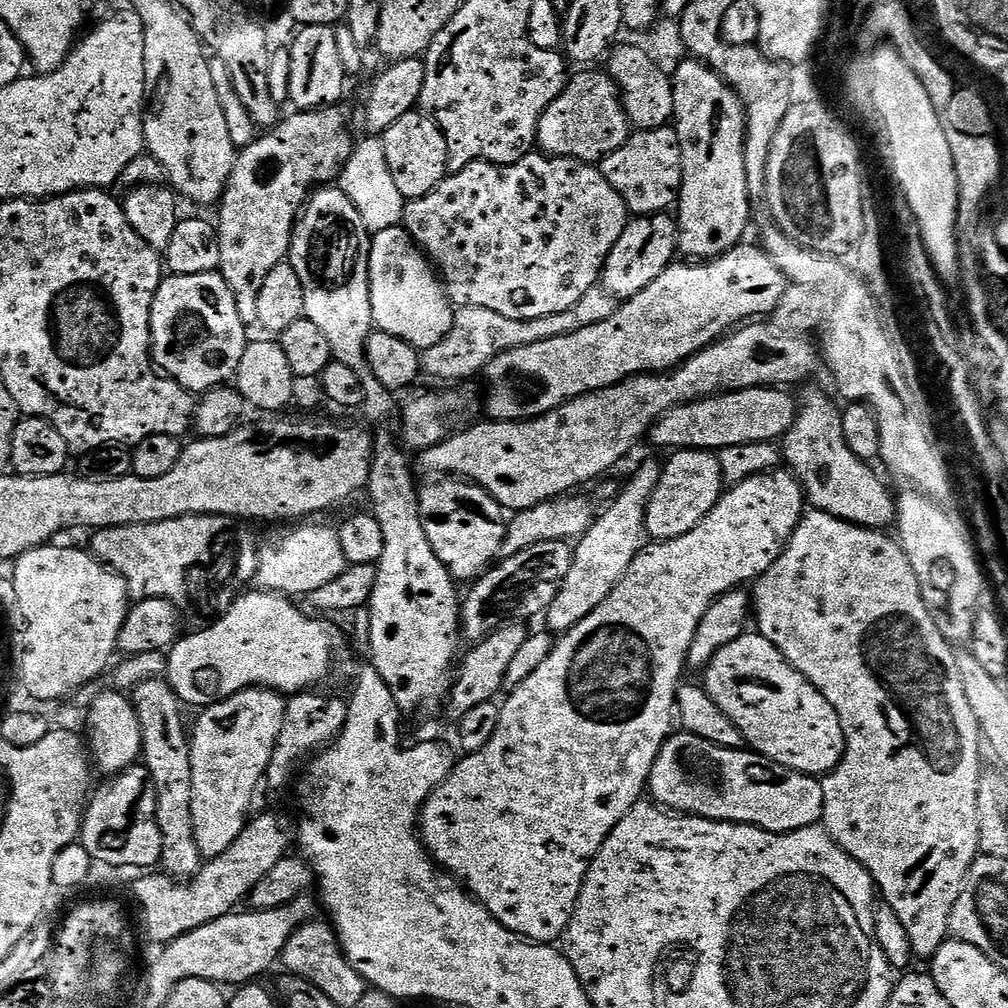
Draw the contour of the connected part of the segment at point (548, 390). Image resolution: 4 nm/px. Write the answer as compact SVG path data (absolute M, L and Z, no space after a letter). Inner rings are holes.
M741 242L735 248L731 248L724 253L723 256L713 256L705 259L703 262L673 263L662 274L658 274L658 278L654 278L654 282L650 282L650 286L646 286L646 290L642 290L638 294L631 296L629 300L623 301L605 320L598 321L594 326L579 327L574 332L564 333L563 336L544 336L539 340L533 340L531 344L523 344L495 356L482 371L482 378L484 378L484 404L488 407L489 414L492 415L489 417L496 422L535 420L537 416L544 416L547 412L553 412L555 408L560 408L570 400L576 400L579 396L587 396L590 392L601 392L604 388L613 388L615 384L621 384L622 381L629 380L632 376L659 374L674 369L679 364L690 359L695 352L701 352L709 344L715 344L729 330L735 329L753 318L764 318L767 312L770 312L770 314L775 313L786 287L783 271L774 264L774 260L764 252L762 247L748 243Z

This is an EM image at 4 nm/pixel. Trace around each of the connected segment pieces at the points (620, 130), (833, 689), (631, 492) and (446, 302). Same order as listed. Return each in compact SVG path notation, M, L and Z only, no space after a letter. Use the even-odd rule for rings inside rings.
M580 70L569 79L568 85L546 106L538 122L536 143L547 155L569 160L599 162L618 150L628 140L630 121L620 90L607 71Z
M815 510L805 511L801 516L798 526L792 532L792 536L788 539L788 544L784 548L782 555L774 562L774 566L770 566L770 570L766 570L763 576L755 581L756 596L754 592L754 624L761 636L764 636L770 642L774 642L774 646L778 646L778 650L788 663L801 672L806 677L809 684L812 684L826 698L826 702L830 702L830 706L840 716L840 725L844 727L844 739L846 747L844 749L844 757L840 760L840 765L827 776L823 777L824 785L824 818L822 821L823 827L826 829L829 836L835 840L836 845L841 848L846 854L850 854L856 861L861 864L864 869L872 876L872 883L876 885L879 895L882 897L883 903L888 904L893 908L894 913L901 919L902 926L906 930L906 938L910 942L913 953L917 957L931 958L938 949L943 946L945 940L949 939L950 933L948 923L950 922L950 914L954 910L954 902L958 902L958 894L962 890L962 882L966 878L966 874L970 870L970 866L976 860L980 852L980 835L978 834L978 786L980 785L980 777L982 769L980 769L980 744L982 745L982 733L980 723L976 717L976 709L970 702L968 697L968 688L966 687L965 677L962 675L962 668L956 665L956 656L952 653L953 645L944 639L944 636L938 630L936 625L937 619L933 612L928 609L926 602L922 598L922 590L918 586L918 578L914 574L914 566L910 566L910 562L906 558L904 549L900 547L899 539L888 537L889 533L884 530L874 528L863 528L857 524L851 524L845 520L834 518L825 512L817 512Z
M644 460L636 468L636 473L624 484L624 489L612 500L612 505L595 517L588 530L575 541L570 572L561 581L554 602L550 602L546 613L547 631L552 634L568 632L582 618L594 614L606 598L618 586L618 582L630 570L634 558L639 556L646 544L644 519L654 486L658 486L661 461Z
M402 226L372 236L370 306L373 325L379 331L394 334L417 350L438 346L450 334L456 317L453 301L432 261Z

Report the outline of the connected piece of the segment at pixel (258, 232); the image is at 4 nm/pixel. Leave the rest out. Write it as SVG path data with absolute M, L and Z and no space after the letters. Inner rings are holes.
M343 107L309 108L285 115L271 130L257 135L254 141L239 149L236 165L230 174L224 194L218 201L220 220L220 267L218 269L238 302L238 314L245 325L256 324L258 314L258 290L270 275L274 266L285 263L292 245L292 231L296 221L317 186L328 186L339 181L346 162L352 156L354 139L348 133L348 116Z

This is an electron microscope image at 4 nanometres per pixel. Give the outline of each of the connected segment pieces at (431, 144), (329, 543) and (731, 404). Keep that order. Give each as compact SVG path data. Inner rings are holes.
M419 110L402 114L394 126L382 133L382 139L386 150L386 166L390 166L390 175L405 201L430 194L449 175L444 131L433 122L431 116Z
M304 522L293 527L296 529L280 545L268 544L259 549L254 571L261 589L279 592L289 598L307 598L311 592L334 582L338 574L348 569L339 531L328 524L312 523L316 522Z
M776 386L737 388L679 404L656 419L647 443L667 450L719 450L754 442L776 442L786 435L798 411L797 401Z

